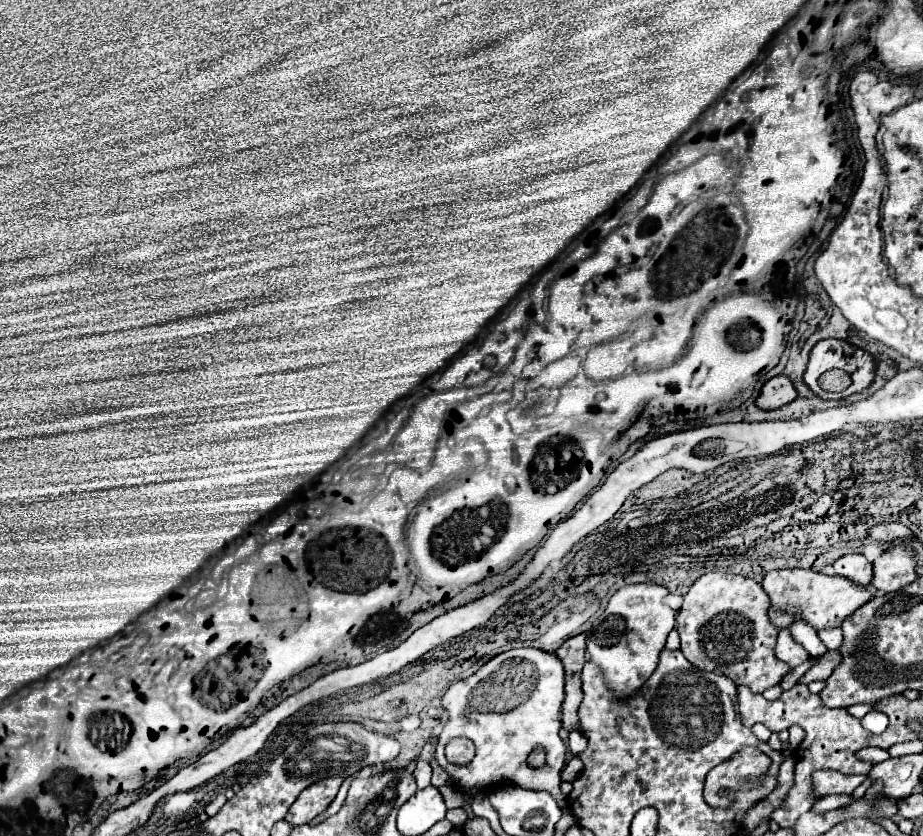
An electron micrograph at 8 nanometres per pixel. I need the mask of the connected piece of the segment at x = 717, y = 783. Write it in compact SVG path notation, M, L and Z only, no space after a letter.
M746 747L736 752L728 762L716 766L704 784L704 800L712 808L732 808L736 792L742 784L758 786L768 774L770 758L758 754L757 748Z

